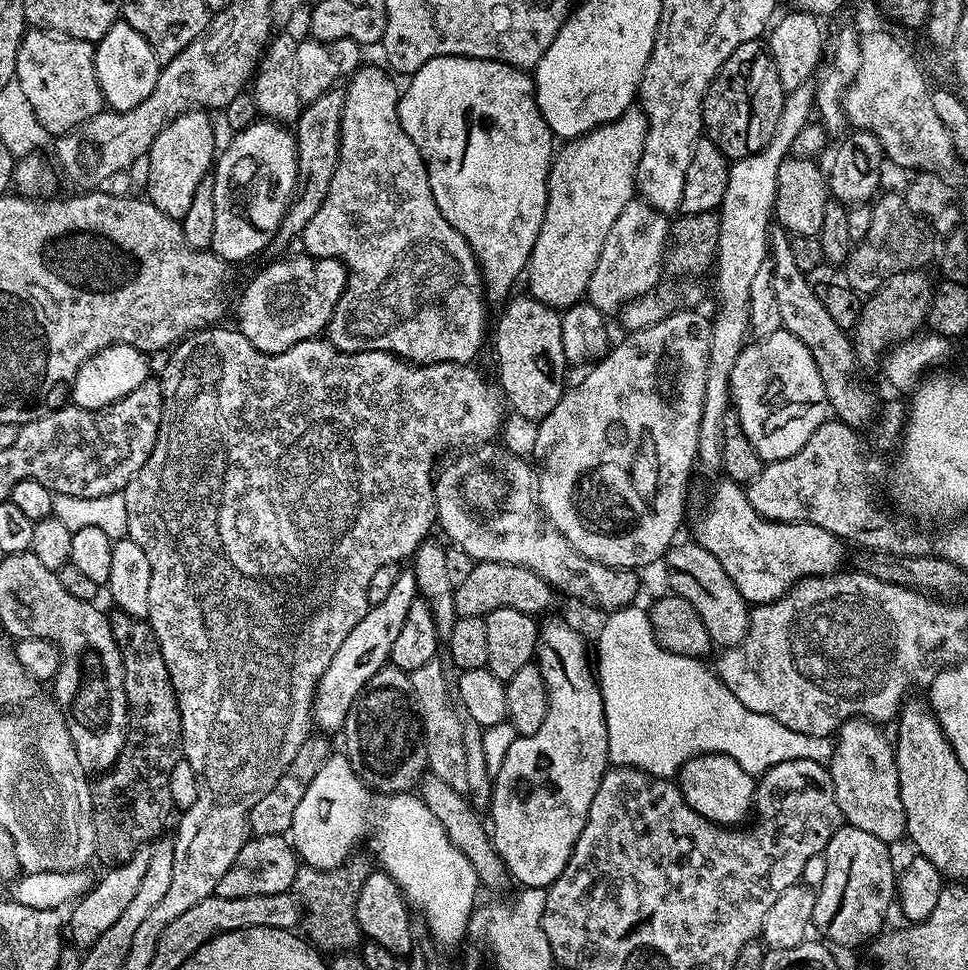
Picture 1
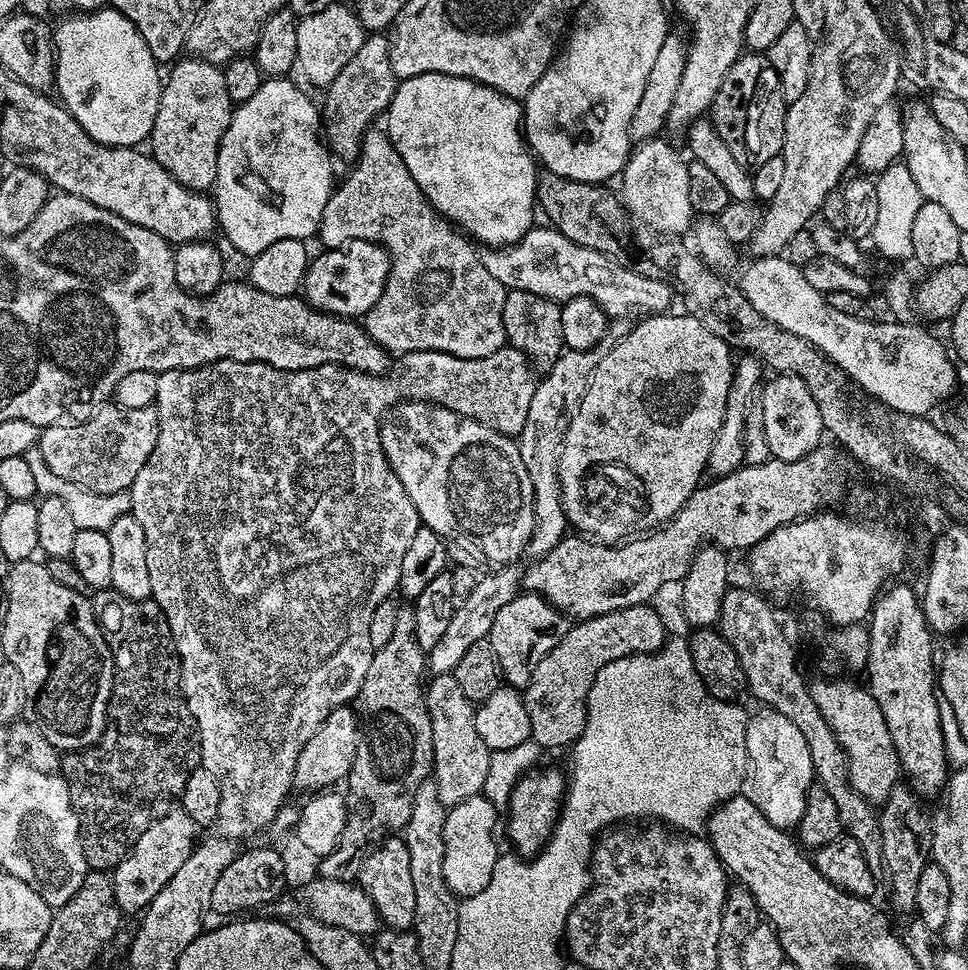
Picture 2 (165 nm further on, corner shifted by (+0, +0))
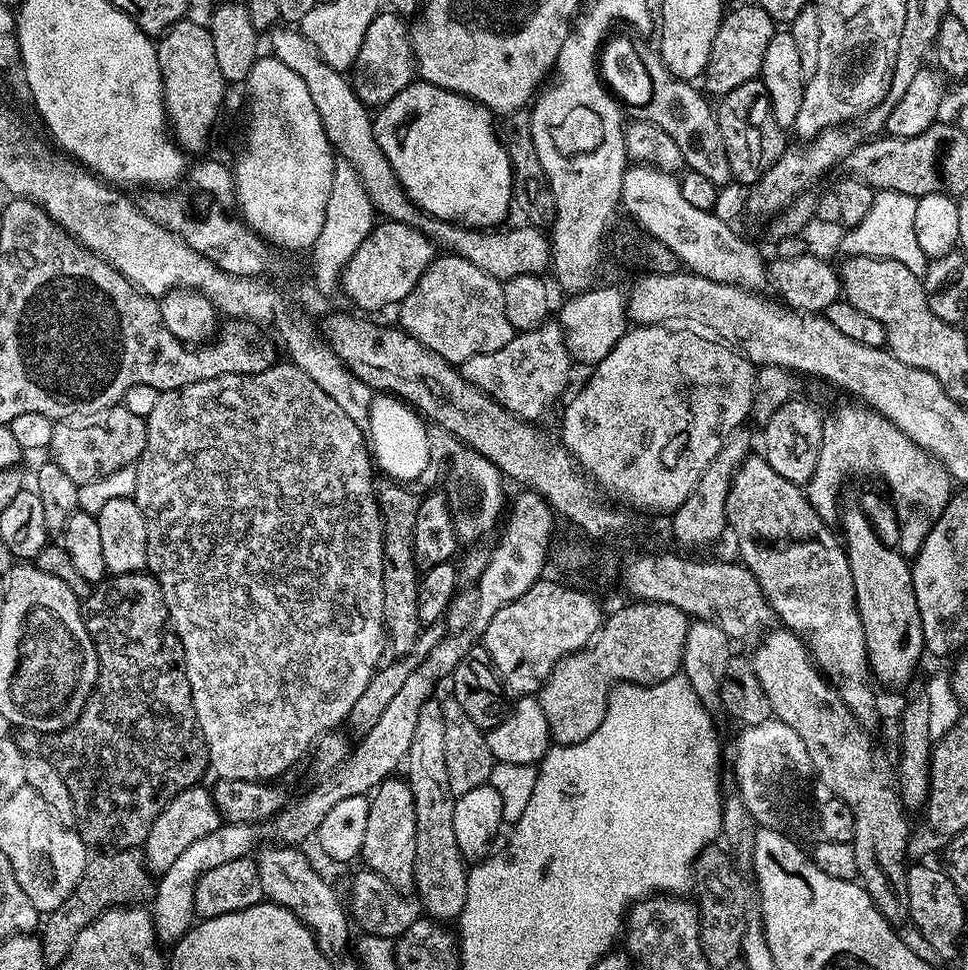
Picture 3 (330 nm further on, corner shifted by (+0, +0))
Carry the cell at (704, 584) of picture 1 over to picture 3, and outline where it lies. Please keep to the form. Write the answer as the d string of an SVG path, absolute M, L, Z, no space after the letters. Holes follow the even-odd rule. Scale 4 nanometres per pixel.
M779 630L780 632L772 632L768 637L763 637L764 644L760 644L756 648L756 653L751 653L750 659L754 670L758 674L758 682L762 682L762 690L766 694L766 698L770 702L772 707L772 716L778 720L781 720L785 724L791 727L798 734L799 738L802 738L802 742L805 743L806 750L810 754L810 762L812 763L812 770L815 779L820 779L820 784L825 788L829 797L846 802L846 806L850 806L850 810L854 813L854 838L852 839L852 845L854 846L854 858L858 862L858 877L862 881L862 887L865 888L870 894L870 898L874 902L874 906L880 913L888 919L888 923L893 926L904 926L909 923L908 919L908 907L910 906L910 898L906 894L906 882L904 881L906 875L906 853L910 843L910 831L908 832L908 824L904 821L904 815L906 815L905 809L902 807L900 798L898 795L898 789L896 787L896 774L894 771L893 761L888 761L884 756L876 756L876 748L872 745L872 740L867 736L865 725L859 724L854 718L850 709L848 709L842 702L842 698L836 692L835 688L828 683L827 679L822 675L819 668L816 667L810 653L803 640L796 635L795 632L787 630Z

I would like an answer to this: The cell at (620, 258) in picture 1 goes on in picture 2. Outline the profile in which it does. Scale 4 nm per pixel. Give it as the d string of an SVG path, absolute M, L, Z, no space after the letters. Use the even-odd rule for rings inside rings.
M664 138L639 141L628 153L620 182L623 205L633 221L636 219L668 238L684 234L680 232L686 231L694 221L688 165L685 157L680 157L675 146L667 144Z

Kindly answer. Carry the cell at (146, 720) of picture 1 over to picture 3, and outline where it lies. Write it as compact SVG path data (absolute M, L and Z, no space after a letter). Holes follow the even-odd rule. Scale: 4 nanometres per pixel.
M147 571L131 572L122 574L115 578L108 578L99 586L89 591L87 600L83 601L82 611L84 614L84 625L90 634L90 638L96 647L98 662L100 663L100 677L96 679L96 690L93 692L88 704L82 710L82 714L76 719L76 732L68 736L68 760L60 764L64 768L64 776L68 776L66 790L70 790L70 798L74 802L76 811L75 831L79 832L84 843L92 850L119 850L121 848L139 849L145 838L150 834L150 826L166 810L166 806L182 790L195 788L201 783L204 771L209 771L208 747L204 736L200 733L200 723L196 720L196 711L192 705L192 691L184 665L184 651L182 642L176 637L176 629L172 627L168 618L168 607L166 598L162 594L162 586L157 582L155 576Z

